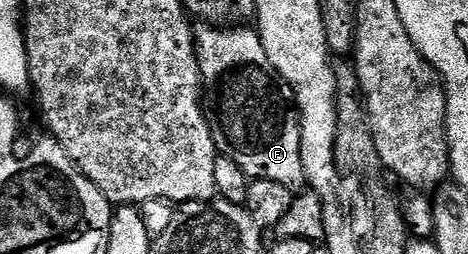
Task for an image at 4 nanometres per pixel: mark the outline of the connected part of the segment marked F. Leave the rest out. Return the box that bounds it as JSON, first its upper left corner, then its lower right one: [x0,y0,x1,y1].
[194,26,305,190]

